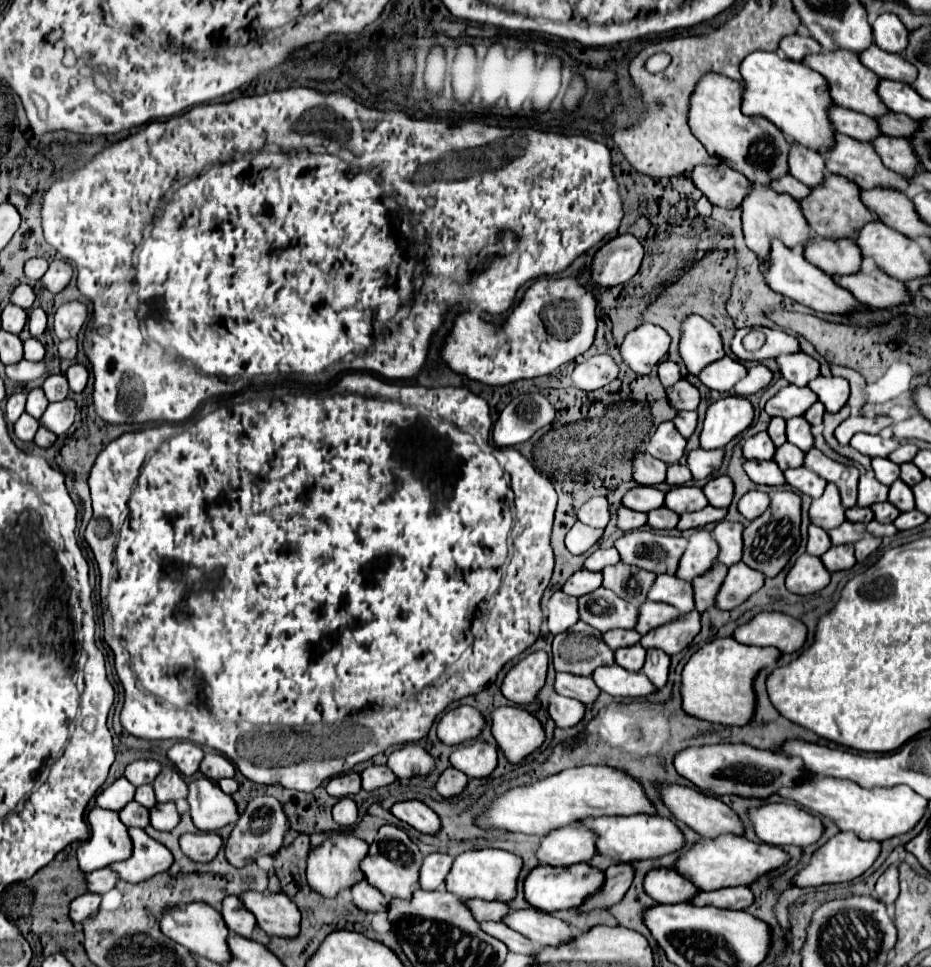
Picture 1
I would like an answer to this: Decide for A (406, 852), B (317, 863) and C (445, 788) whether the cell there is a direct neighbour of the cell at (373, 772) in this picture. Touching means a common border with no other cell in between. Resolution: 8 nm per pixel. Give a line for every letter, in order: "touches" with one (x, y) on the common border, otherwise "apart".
A: apart
B: apart
C: apart

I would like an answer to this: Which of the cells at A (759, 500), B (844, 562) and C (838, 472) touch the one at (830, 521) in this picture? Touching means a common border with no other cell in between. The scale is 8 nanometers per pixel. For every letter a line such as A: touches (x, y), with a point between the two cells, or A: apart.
A: apart
B: apart
C: touches (838, 492)

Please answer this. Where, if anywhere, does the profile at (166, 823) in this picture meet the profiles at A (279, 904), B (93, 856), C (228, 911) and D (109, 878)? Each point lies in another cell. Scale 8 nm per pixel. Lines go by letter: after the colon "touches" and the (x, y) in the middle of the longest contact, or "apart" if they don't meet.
A: apart
B: apart
C: apart
D: apart

